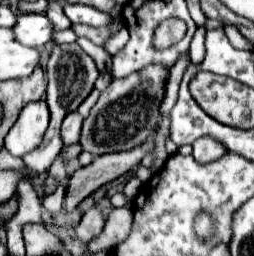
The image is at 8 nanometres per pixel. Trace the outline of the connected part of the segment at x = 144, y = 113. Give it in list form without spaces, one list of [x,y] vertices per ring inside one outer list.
[[[147,66],[127,78],[113,80],[99,96],[89,116],[83,120],[79,144],[93,156],[131,150],[145,142],[153,134],[153,126],[159,120],[159,104],[165,92],[165,70],[163,66]]]

